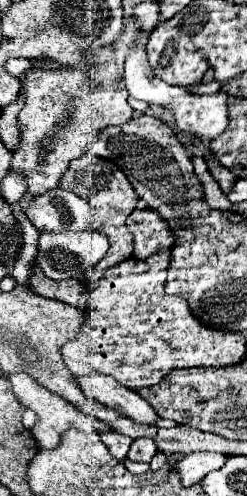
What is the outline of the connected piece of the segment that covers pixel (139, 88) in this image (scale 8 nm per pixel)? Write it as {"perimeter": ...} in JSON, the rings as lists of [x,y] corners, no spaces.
{"perimeter":[[[134,48],[126,56],[126,76],[124,76],[124,80],[126,80],[126,88],[128,88],[130,96],[134,96],[138,100],[144,100],[148,104],[160,104],[160,106],[170,108],[174,112],[176,126],[182,132],[188,132],[188,134],[194,134],[194,136],[202,138],[204,142],[214,140],[218,134],[224,132],[224,128],[228,124],[228,110],[226,110],[226,98],[228,96],[226,96],[226,92],[216,92],[216,94],[210,94],[210,96],[194,96],[194,94],[188,94],[180,86],[166,84],[164,80],[160,80],[154,74],[154,68],[148,62],[148,54],[142,48]]]}

